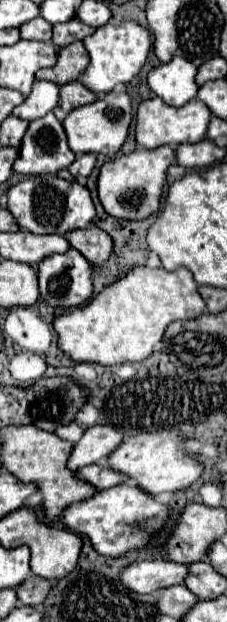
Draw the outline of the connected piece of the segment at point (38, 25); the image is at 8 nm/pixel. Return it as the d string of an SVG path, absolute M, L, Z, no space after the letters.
M34 18L34 20L28 20L24 22L20 28L20 36L24 40L42 40L42 42L50 42L52 38L52 26L44 20L44 18Z

